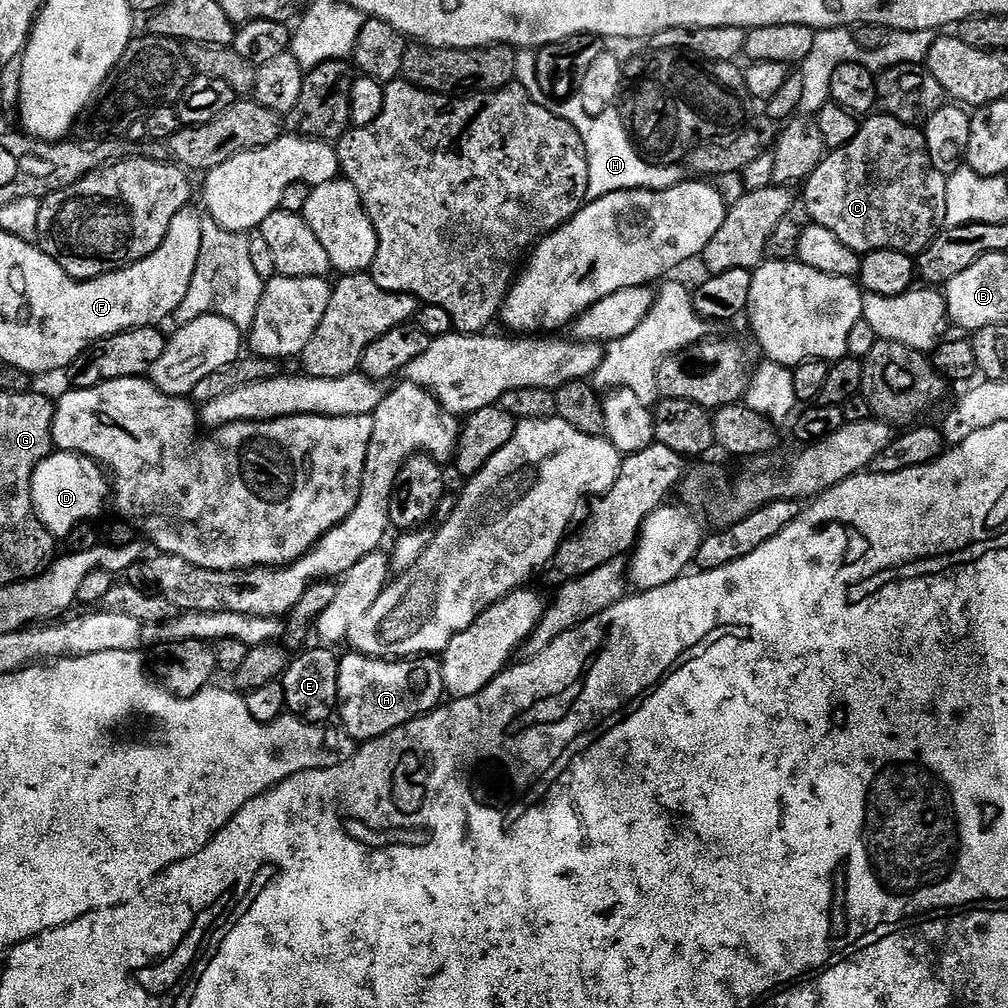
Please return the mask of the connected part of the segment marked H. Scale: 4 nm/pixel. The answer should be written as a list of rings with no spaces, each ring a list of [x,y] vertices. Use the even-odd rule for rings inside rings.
[[[519,49],[515,58],[515,74],[517,83],[530,94],[530,98],[550,108],[564,120],[571,122],[582,138],[583,148],[587,154],[587,194],[585,199],[597,200],[606,194],[621,192],[624,189],[654,189],[664,191],[670,186],[682,184],[688,178],[687,169],[680,164],[657,164],[642,156],[633,142],[620,116],[617,107],[606,106],[599,109],[597,115],[586,112],[585,101],[578,96],[565,100],[553,101],[537,82],[536,52],[533,49]]]

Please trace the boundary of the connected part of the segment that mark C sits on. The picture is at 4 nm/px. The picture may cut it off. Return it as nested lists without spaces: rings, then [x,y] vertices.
[[[872,114],[861,123],[854,142],[833,148],[816,169],[803,181],[802,203],[807,219],[818,226],[826,226],[850,250],[861,254],[874,250],[898,250],[919,254],[945,227],[946,186],[948,176],[934,166],[926,138],[919,127],[903,124],[898,118]]]

